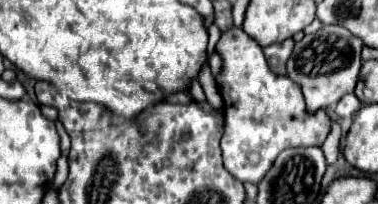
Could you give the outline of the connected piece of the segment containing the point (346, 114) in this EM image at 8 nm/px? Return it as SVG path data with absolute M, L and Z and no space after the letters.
M349 93L349 95L345 95L345 97L337 103L335 113L337 113L341 119L351 119L359 109L361 109L361 101L359 101L353 93Z

